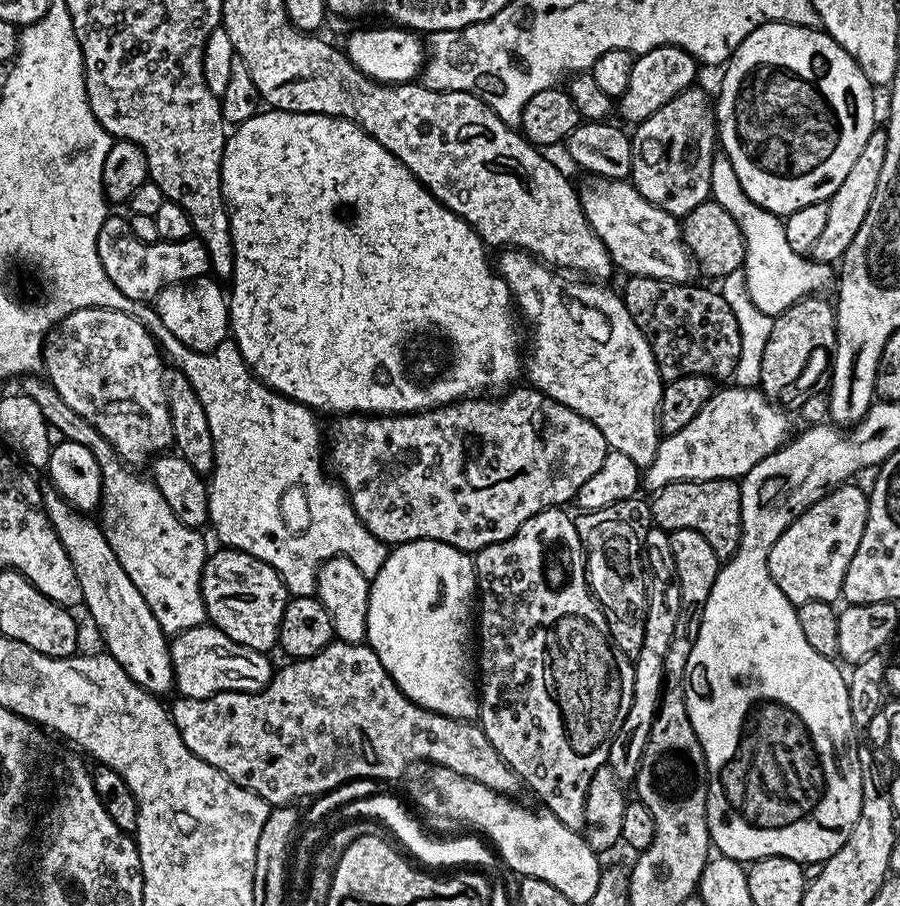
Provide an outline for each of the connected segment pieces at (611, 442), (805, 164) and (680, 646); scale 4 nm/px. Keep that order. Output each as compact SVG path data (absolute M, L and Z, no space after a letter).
M504 250L500 256L500 264L498 263L498 271L504 277L504 281L508 284L509 290L512 292L512 299L515 307L524 315L526 323L532 327L532 349L526 352L526 376L529 376L531 387L538 392L543 392L545 396L554 398L554 402L558 402L562 406L566 406L570 410L574 410L578 414L582 414L582 418L586 418L594 426L598 426L598 430L602 430L602 434L606 438L609 449L614 452L626 454L626 458L630 458L630 462L634 462L634 466L638 466L641 470L650 466L650 462L654 462L654 454L658 454L658 446L662 439L660 431L660 399L664 393L665 381L660 378L660 371L656 365L656 359L652 353L652 347L648 344L648 339L642 334L642 330L638 330L638 326L634 322L634 318L626 310L623 299L619 295L616 296L610 289L604 288L603 283L589 282L584 278L568 278L572 280L563 280L559 271L553 270L549 265L539 261L534 256L528 255L527 252L519 250Z
M763 24L737 46L735 54L729 58L723 72L724 77L720 80L720 97L717 95L714 100L718 144L733 164L734 171L738 174L738 181L741 182L743 190L751 200L781 218L788 217L794 210L802 210L802 206L823 204L831 200L834 190L838 190L838 186L842 186L850 166L854 166L854 162L858 162L858 154L862 154L862 146L866 146L866 138L870 138L870 134L877 131L878 128L876 100L872 97L874 85L856 64L854 58L820 28L803 28L797 24Z
M678 530L670 535L670 550L674 554L676 581L680 591L680 609L678 623L674 626L674 638L670 642L670 650L664 663L664 682L670 689L679 689L684 683L686 662L690 658L690 650L694 650L694 642L698 642L698 630L702 622L702 614L706 606L706 598L710 598L710 586L714 586L714 578L720 573L721 560L716 556L714 546L698 534L698 530Z

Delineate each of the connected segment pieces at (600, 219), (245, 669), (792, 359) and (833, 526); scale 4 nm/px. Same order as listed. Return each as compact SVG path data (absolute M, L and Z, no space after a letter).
M603 178L589 179L585 188L579 189L580 205L598 238L606 246L613 265L620 268L629 277L649 276L659 280L669 280L675 284L686 284L693 279L694 261L684 245L682 224L677 217L670 215L666 210L654 206L628 180L605 180Z
M207 622L173 635L170 647L175 691L189 700L201 700L219 692L260 692L274 675L274 664L265 653L226 638L222 630Z
M820 294L807 296L774 319L762 353L758 387L777 405L798 403L829 371L830 357L836 351L836 309L831 299L823 298Z
M856 482L841 484L840 487L827 492L821 500L814 502L799 518L788 527L774 542L768 555L770 578L786 594L786 598L797 606L806 602L826 602L832 604L841 599L846 578L846 566L850 566L850 558L854 558L854 550L858 550L858 542L862 542L862 530L868 517L868 492L860 489Z

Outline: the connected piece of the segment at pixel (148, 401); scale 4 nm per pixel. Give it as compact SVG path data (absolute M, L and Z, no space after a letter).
M83 308L74 310L66 318L62 318L59 324L55 325L49 331L44 341L44 367L42 369L46 380L52 388L61 395L61 398L74 410L75 414L81 415L102 438L110 442L117 454L128 466L137 466L136 464L147 465L157 454L173 447L172 441L172 419L168 409L168 389L166 387L166 371L164 372L164 360L160 357L160 348L156 345L157 337L146 330L146 326L138 318L134 318L125 312L118 310L102 310L101 308Z

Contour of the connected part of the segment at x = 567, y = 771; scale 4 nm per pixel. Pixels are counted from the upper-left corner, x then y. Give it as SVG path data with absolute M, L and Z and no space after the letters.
M547 508L534 518L522 522L520 529L501 544L491 544L475 553L476 587L478 592L478 695L480 697L480 729L490 738L490 746L498 750L498 754L516 772L521 781L529 788L547 811L553 812L566 826L577 830L583 829L586 823L586 790L590 786L590 778L594 778L594 770L605 767L612 749L612 739L620 727L621 719L630 710L632 691L634 690L633 661L622 654L614 646L610 638L608 623L592 589L588 587L586 575L586 553L584 544L576 529L575 519L567 516L560 508Z

